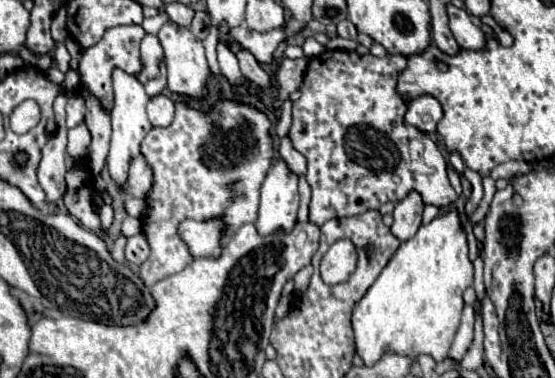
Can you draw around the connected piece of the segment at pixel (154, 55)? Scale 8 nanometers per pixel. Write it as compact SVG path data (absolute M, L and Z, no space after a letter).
M147 34L147 36L141 40L141 62L143 62L143 70L141 70L141 74L139 74L141 84L145 84L145 80L157 78L159 60L161 60L161 58L163 58L163 48L161 48L161 44L159 44L159 38Z

